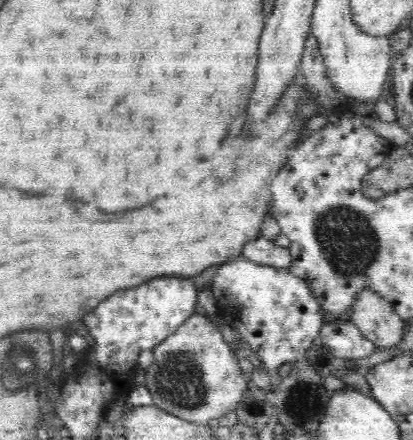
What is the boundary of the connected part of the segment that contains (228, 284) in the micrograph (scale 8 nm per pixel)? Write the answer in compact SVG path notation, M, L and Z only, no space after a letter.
M242 257L219 266L211 290L216 302L225 309L223 321L241 334L271 376L273 390L267 392L267 398L273 404L274 390L282 379L280 366L303 359L325 324L322 305L315 300L308 282L289 273L288 268L261 266Z

